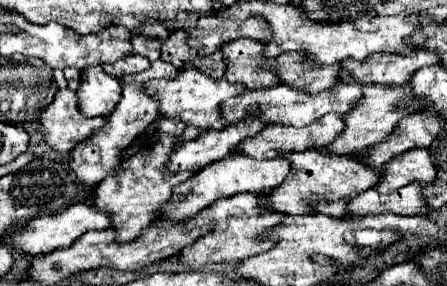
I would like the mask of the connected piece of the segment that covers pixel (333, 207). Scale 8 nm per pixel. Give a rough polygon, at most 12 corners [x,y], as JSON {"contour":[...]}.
{"contour":[[348,200],[316,202],[314,208],[328,216],[346,216]]}

